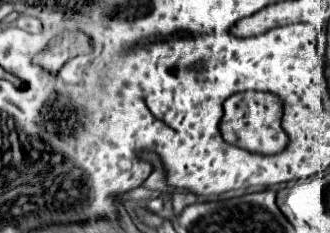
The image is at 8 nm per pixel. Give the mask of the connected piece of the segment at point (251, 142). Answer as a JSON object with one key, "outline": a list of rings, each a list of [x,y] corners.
{"outline":[[[242,92],[242,94],[230,96],[224,102],[220,132],[222,132],[222,138],[232,146],[238,146],[250,152],[260,152],[260,154],[274,154],[282,150],[284,142],[288,142],[286,134],[282,132],[280,118],[282,118],[282,102],[278,100],[278,96],[268,92]]]}

